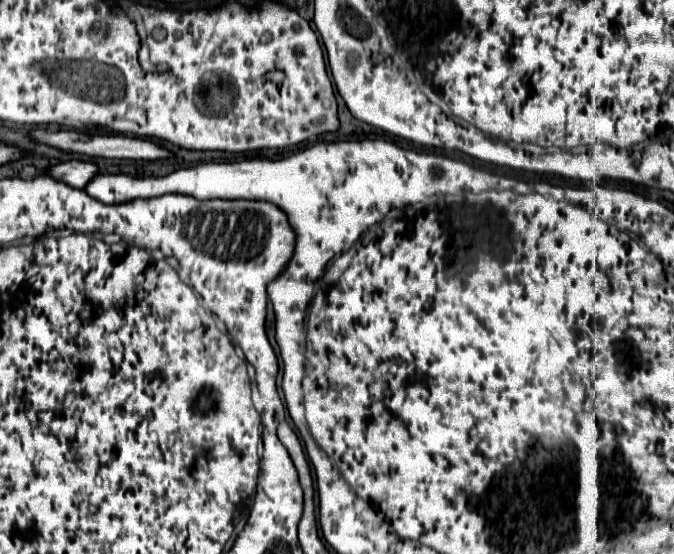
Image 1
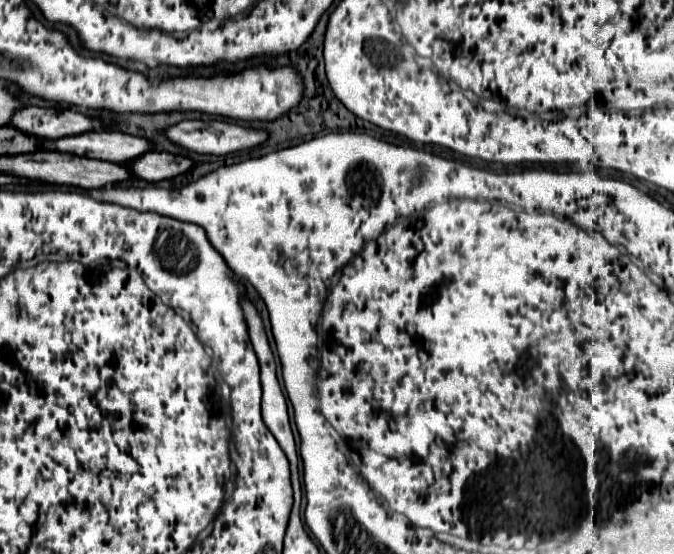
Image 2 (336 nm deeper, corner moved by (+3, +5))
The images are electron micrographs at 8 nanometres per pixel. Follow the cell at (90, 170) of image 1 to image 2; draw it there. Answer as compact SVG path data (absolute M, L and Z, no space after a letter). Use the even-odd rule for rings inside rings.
M145 153L143 157L129 163L129 169L145 181L163 181L173 179L181 173L187 173L193 169L193 161L183 155L171 155L171 153Z

